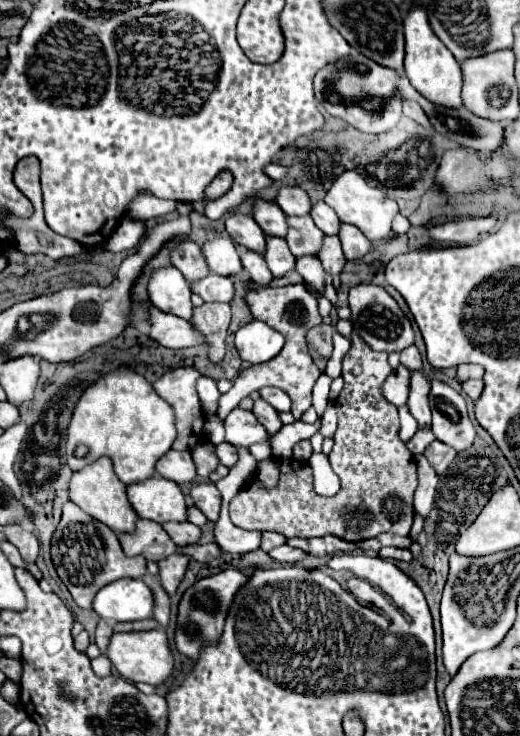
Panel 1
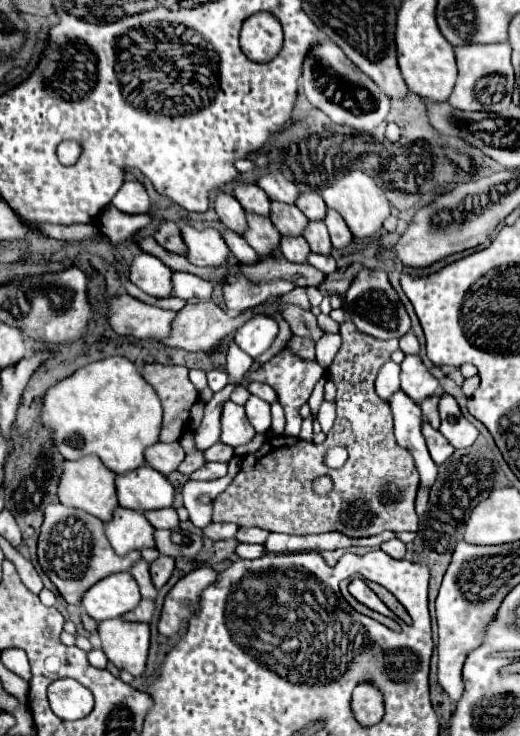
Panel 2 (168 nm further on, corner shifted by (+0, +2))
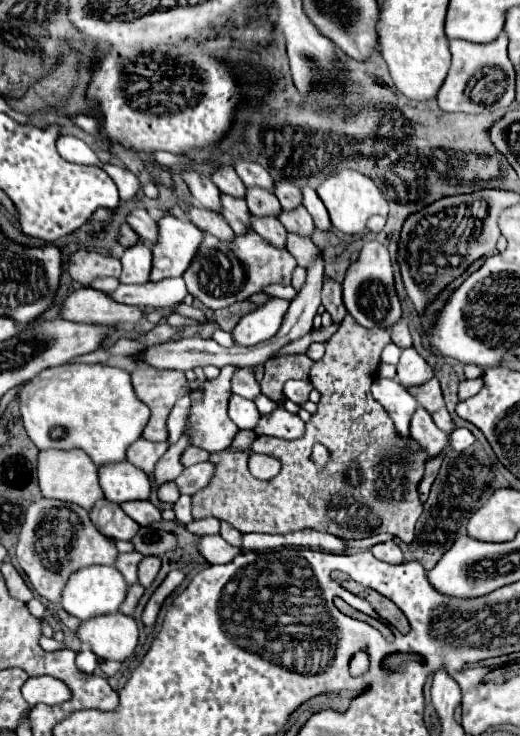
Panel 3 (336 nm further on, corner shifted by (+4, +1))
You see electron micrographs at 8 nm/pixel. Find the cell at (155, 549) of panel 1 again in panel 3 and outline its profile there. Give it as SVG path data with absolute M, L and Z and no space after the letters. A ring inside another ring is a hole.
M109 500L97 502L89 516L95 528L111 540L131 540L139 532L139 524L129 518L119 504Z

